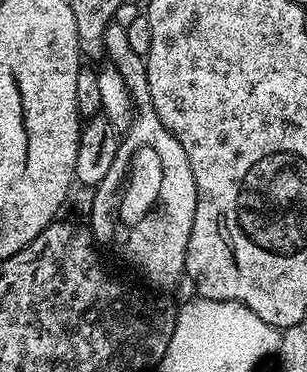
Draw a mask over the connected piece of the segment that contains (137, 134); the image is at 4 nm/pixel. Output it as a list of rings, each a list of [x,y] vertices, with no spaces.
[[[112,22],[103,37],[105,55],[120,70],[120,76],[133,98],[135,113],[134,121],[118,141],[116,159],[104,182],[93,189],[94,201],[90,204],[88,227],[103,249],[111,248],[116,255],[123,256],[132,267],[139,268],[144,275],[149,276],[156,287],[170,288],[178,279],[183,279],[186,271],[188,238],[192,234],[192,218],[196,218],[196,178],[192,178],[192,166],[188,166],[188,154],[184,154],[184,146],[180,146],[178,139],[164,126],[152,104],[145,57],[137,54],[129,45],[126,28]]]

